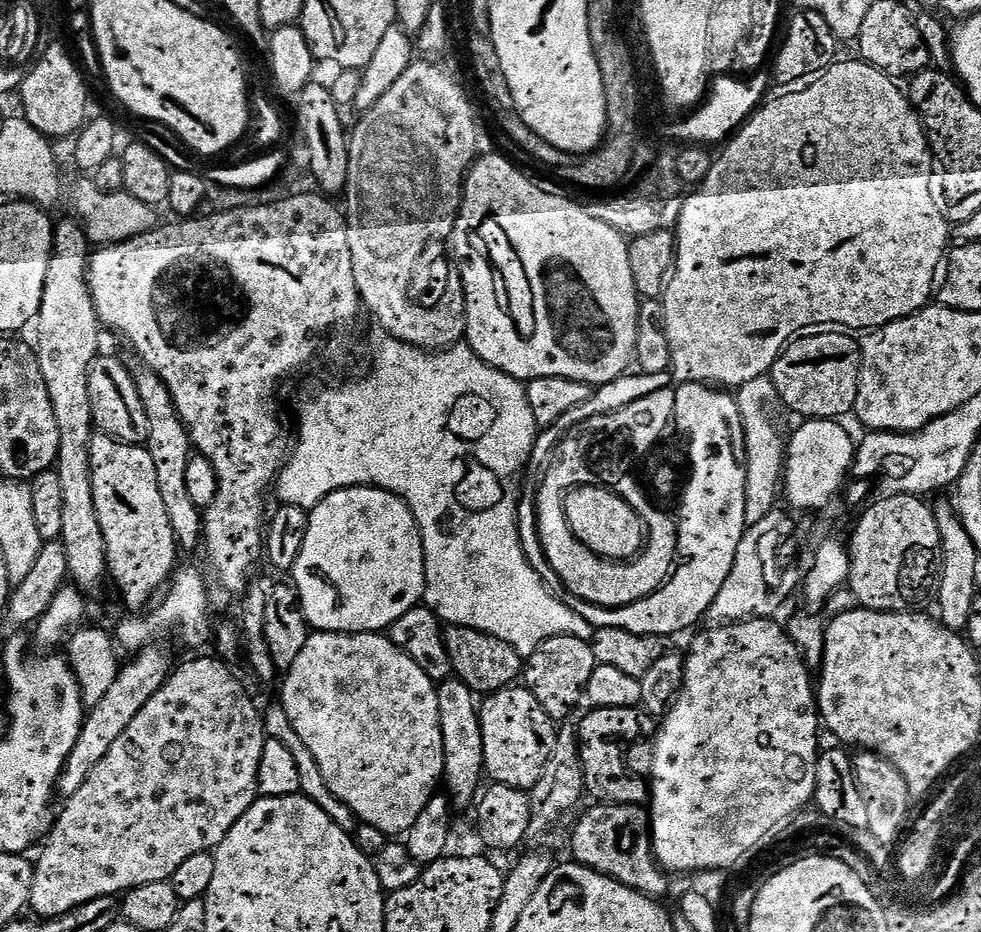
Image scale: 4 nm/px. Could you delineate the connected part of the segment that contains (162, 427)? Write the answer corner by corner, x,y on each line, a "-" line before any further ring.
147,370
137,371
134,376
136,382
136,394
139,407
142,409
144,423
146,425
146,447
150,458
154,458
154,474
158,474
158,490
162,490
162,503
166,505
166,518
170,518
170,526
176,535
176,543
181,549
192,552
199,549
202,544
202,533
204,531
204,521
202,519
202,509
194,506
190,502
190,494
186,494
186,466
194,449
192,441
188,439
188,430
180,420
172,396
168,393
168,388
160,381
155,372

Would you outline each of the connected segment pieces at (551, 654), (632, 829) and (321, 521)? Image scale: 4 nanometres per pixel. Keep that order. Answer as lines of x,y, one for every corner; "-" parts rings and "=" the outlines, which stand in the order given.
555,636
539,644
523,661
522,684
534,694
534,698
538,698
538,706
546,710
552,721
567,721
571,712
581,707
586,682
590,682
590,674
594,674
596,665
589,641
573,636
=
595,803
594,807
588,809
575,824
570,842
573,859
584,867
593,868
596,872
609,876
620,884
653,899
661,899
667,892
669,877
656,862
655,852
652,849
651,815
645,805
=
357,486
354,488
339,488
337,492
331,492
322,502
318,502
315,508
307,513
304,528
304,541
300,544
300,553
292,564
291,583
300,597
300,608
308,620
309,629
317,632
374,632
383,633
391,628
402,614
417,607
424,600
424,543
420,537
420,527
416,524
414,514
407,504
399,496
388,492
384,488
373,488
371,486

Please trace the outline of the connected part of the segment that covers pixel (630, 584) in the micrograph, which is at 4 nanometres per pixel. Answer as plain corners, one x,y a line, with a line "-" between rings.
658,513
656,521
652,524
652,533
647,533
646,547
627,562
604,560
594,553
588,556
591,550
584,552
587,546
576,548
576,544
572,544
572,548
568,548
568,540
564,540
564,548
560,548
560,552
568,552
568,556
552,556
552,561
547,563
547,567
564,583
566,591
577,596
577,601
594,604
597,608
621,608
658,591
672,575
673,567
678,560
677,527
677,521
673,517
671,520
666,513

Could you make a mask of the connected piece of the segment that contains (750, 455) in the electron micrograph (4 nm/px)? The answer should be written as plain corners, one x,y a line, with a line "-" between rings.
767,375
759,376
750,382
739,385
734,392
736,410
740,413
744,430
744,455
748,466
748,477
746,478
746,522
748,525
760,522
777,507
776,490
778,494
778,485
781,483
782,473
785,470
785,441
780,441
779,430
768,421
768,399
773,399
773,396
774,389
771,379

